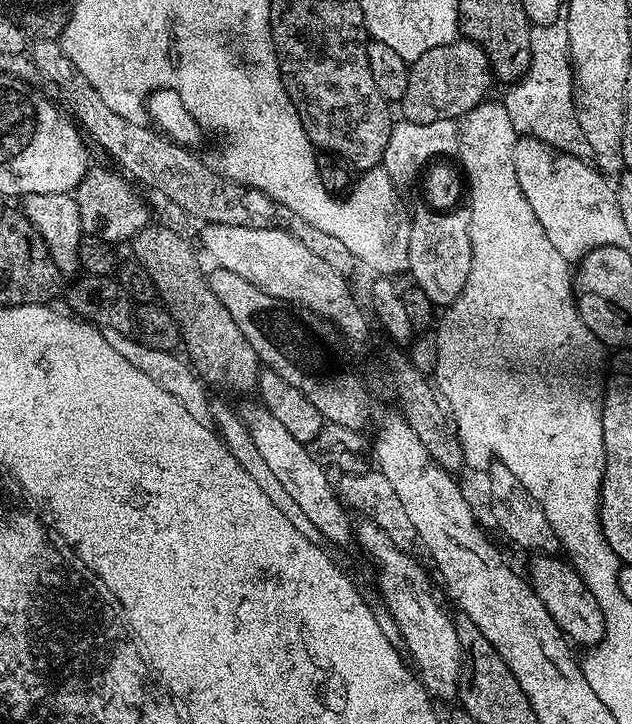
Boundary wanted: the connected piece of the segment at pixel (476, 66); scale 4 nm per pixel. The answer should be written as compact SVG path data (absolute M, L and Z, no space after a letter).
M457 38L434 50L426 50L422 58L411 61L408 70L406 92L398 101L398 112L410 123L459 121L459 116L467 114L484 100L484 95L494 85L492 67L486 54L473 40Z

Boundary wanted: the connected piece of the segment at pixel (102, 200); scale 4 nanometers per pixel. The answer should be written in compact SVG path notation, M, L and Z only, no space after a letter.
M89 167L87 174L80 180L80 185L75 188L74 195L81 233L85 237L93 236L116 246L119 245L119 240L128 242L139 234L149 224L150 216L148 204L135 192L137 189L119 171L108 168Z

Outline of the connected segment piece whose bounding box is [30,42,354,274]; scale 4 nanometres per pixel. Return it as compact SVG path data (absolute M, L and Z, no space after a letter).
M44 42L30 48L30 59L35 71L37 73L40 71L50 83L64 88L64 96L72 107L71 115L75 123L86 133L87 139L94 140L97 146L113 160L111 163L121 173L131 177L137 185L145 184L146 187L161 192L170 203L177 204L186 215L193 216L204 224L225 224L246 228L278 227L298 238L298 242L302 242L306 250L318 254L318 258L322 258L322 262L326 262L326 266L330 266L335 272L348 274L348 271L354 267L350 250L346 250L346 245L338 242L338 238L318 230L318 226L306 222L306 218L298 218L294 210L286 210L286 206L274 202L262 190L247 188L245 184L236 184L224 177L215 167L207 168L192 153L195 151L191 147L169 140L155 127L144 122L127 120L122 118L122 114L114 114L114 110L110 110L110 106L102 102L94 86L90 86L84 75L74 66L70 66L69 60L64 58L55 43Z

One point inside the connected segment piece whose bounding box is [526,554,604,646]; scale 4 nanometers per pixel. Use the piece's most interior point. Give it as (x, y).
(567, 599)

